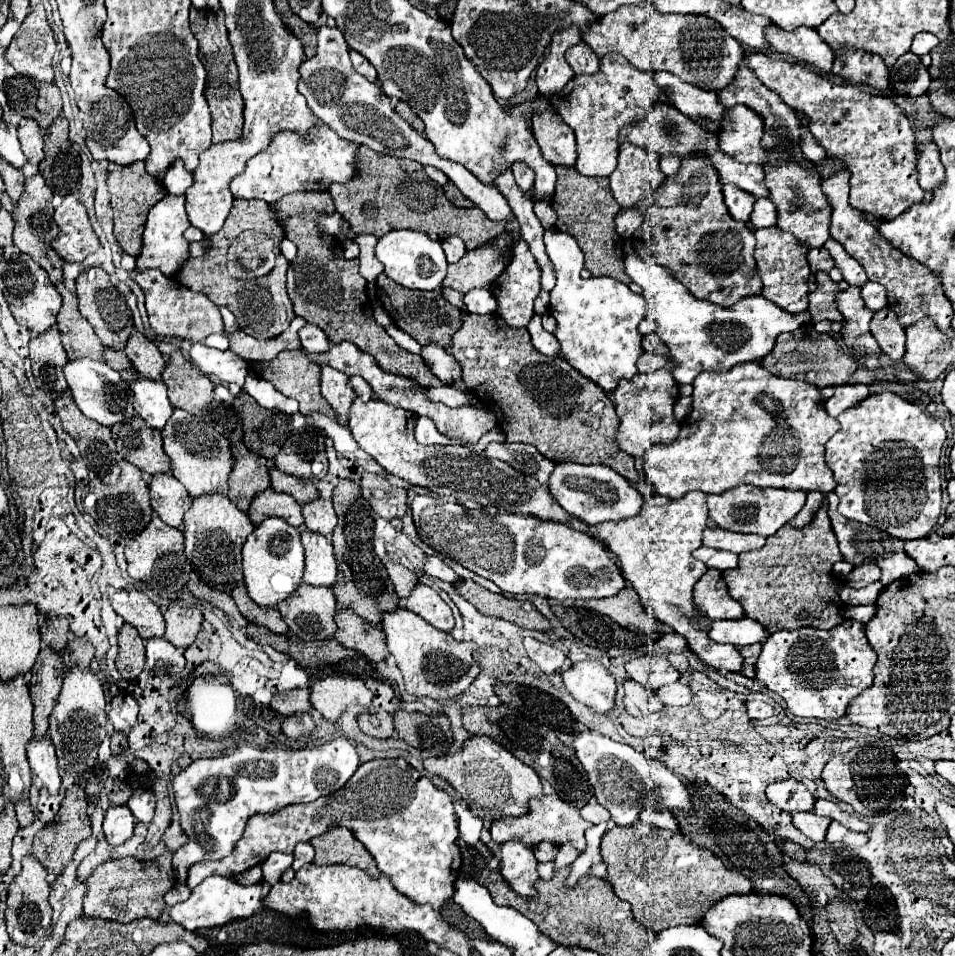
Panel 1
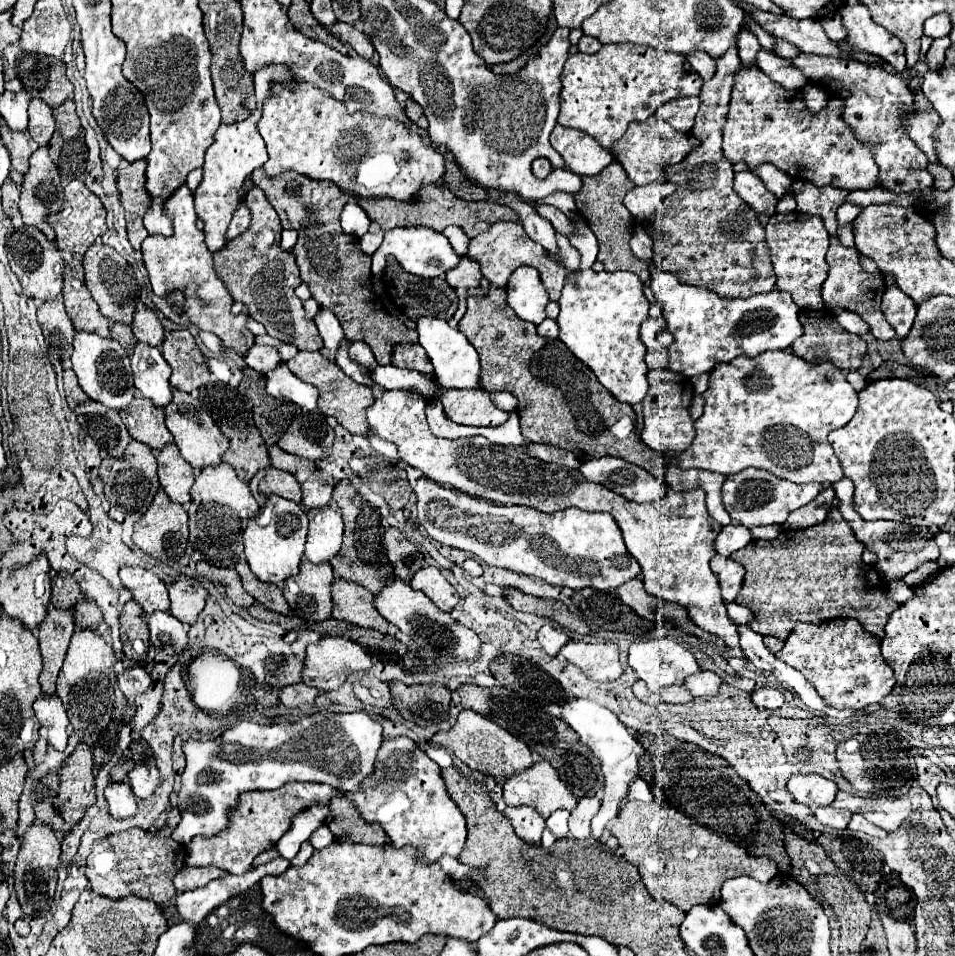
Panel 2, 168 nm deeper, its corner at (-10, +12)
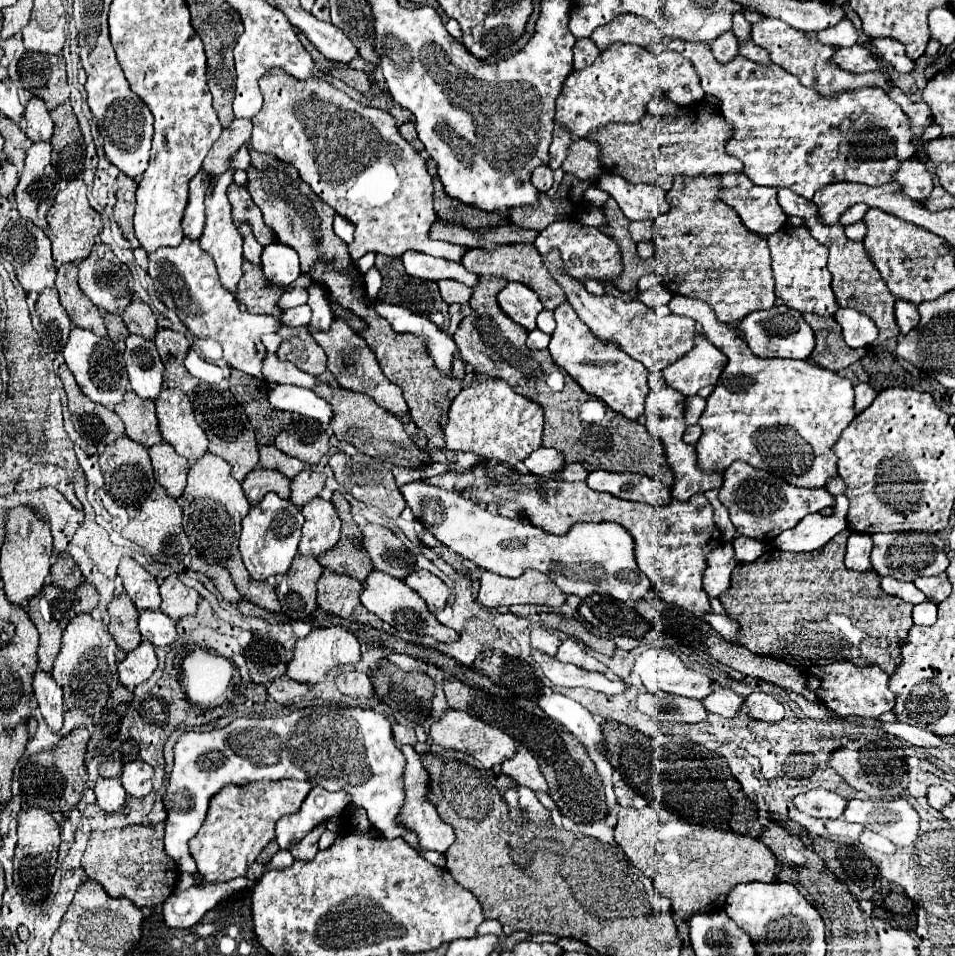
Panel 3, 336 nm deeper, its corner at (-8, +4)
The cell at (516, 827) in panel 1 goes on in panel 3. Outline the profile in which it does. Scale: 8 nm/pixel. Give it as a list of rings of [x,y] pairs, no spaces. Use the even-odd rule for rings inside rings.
[[[518,747],[510,759],[502,761],[502,771],[514,779],[514,783],[528,785],[532,791],[548,791],[546,779],[538,769],[538,761],[526,747]]]

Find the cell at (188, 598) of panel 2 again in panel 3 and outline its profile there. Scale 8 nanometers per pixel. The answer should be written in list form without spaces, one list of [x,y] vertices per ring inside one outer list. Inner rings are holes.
[[[172,575],[162,581],[160,597],[162,597],[160,611],[166,613],[168,617],[172,617],[174,621],[178,621],[186,615],[194,615],[198,599],[200,599],[196,589],[186,587],[180,579],[176,579]]]

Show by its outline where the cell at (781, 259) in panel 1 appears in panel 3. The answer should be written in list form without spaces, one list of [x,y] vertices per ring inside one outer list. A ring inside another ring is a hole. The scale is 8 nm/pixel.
[[[784,225],[780,231],[768,235],[768,247],[772,251],[776,297],[800,313],[834,315],[838,311],[838,303],[830,287],[830,271],[826,267],[828,251],[810,235],[810,231],[806,231],[806,227]]]

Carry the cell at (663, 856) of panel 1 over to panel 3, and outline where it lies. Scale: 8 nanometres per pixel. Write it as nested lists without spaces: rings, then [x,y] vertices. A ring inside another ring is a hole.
[[[646,805],[642,809],[620,809],[614,839],[632,865],[652,879],[656,891],[672,901],[674,915],[680,919],[724,909],[726,895],[738,883],[774,881],[776,857],[768,845],[750,835],[688,823],[688,819],[664,807]]]

